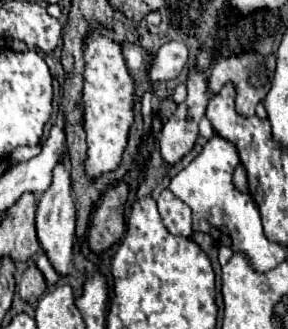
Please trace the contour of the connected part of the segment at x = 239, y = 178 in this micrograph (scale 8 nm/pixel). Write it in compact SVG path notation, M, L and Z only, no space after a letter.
M241 165L235 167L235 173L233 173L233 185L235 185L237 191L247 193L247 173L245 173L245 169L243 169Z

